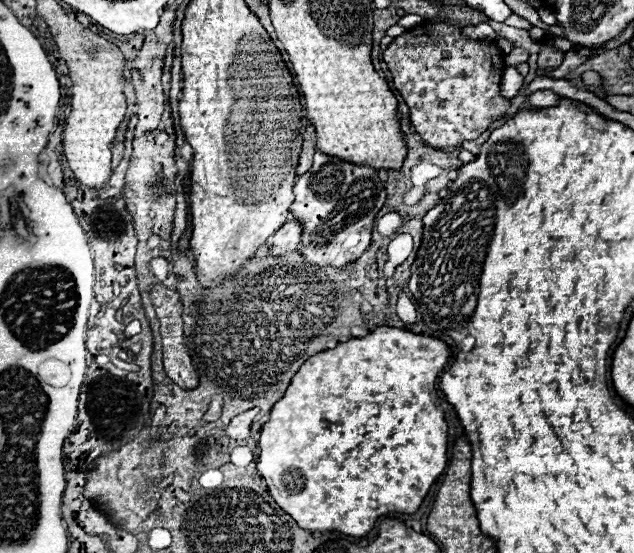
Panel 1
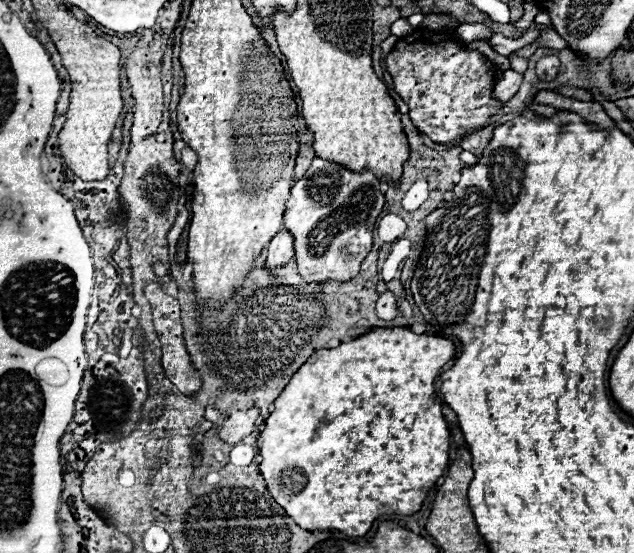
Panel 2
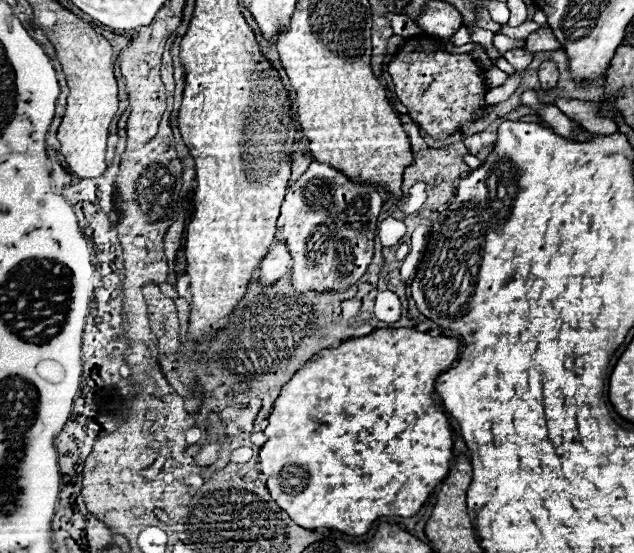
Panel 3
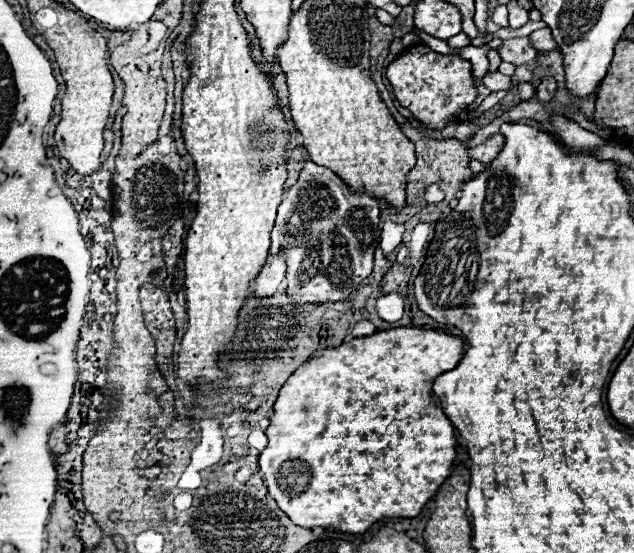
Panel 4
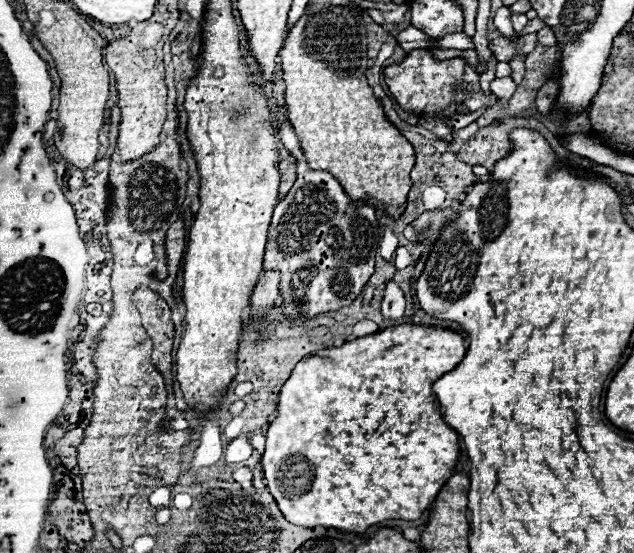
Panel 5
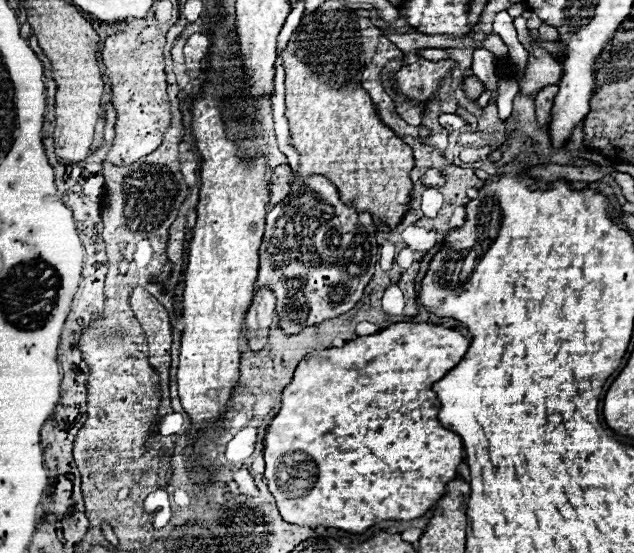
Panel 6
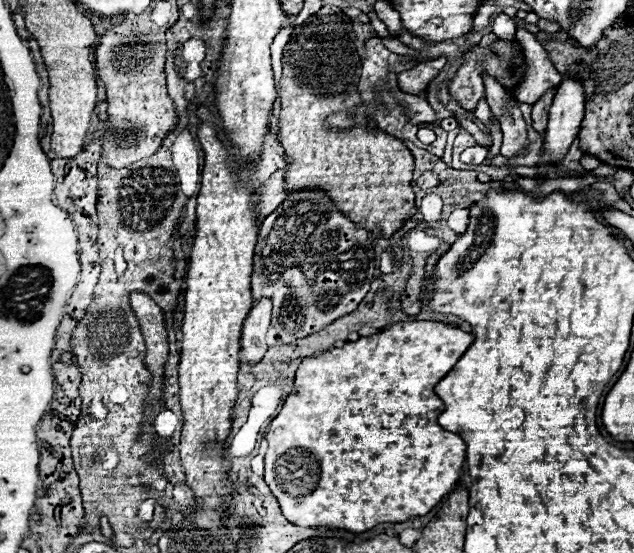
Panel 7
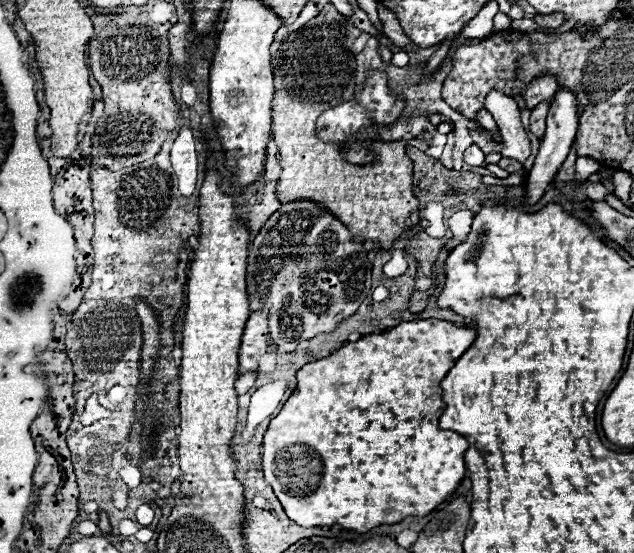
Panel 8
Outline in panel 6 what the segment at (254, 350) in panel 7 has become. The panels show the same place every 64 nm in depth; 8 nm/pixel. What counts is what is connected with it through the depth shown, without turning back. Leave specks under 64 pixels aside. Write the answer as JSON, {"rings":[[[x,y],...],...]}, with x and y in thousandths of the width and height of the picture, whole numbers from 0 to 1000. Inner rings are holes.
{"rings":[[[423,517],[410,521],[401,532],[401,542],[388,568],[388,622],[394,633],[416,629],[432,557],[435,557],[435,532]]]}

